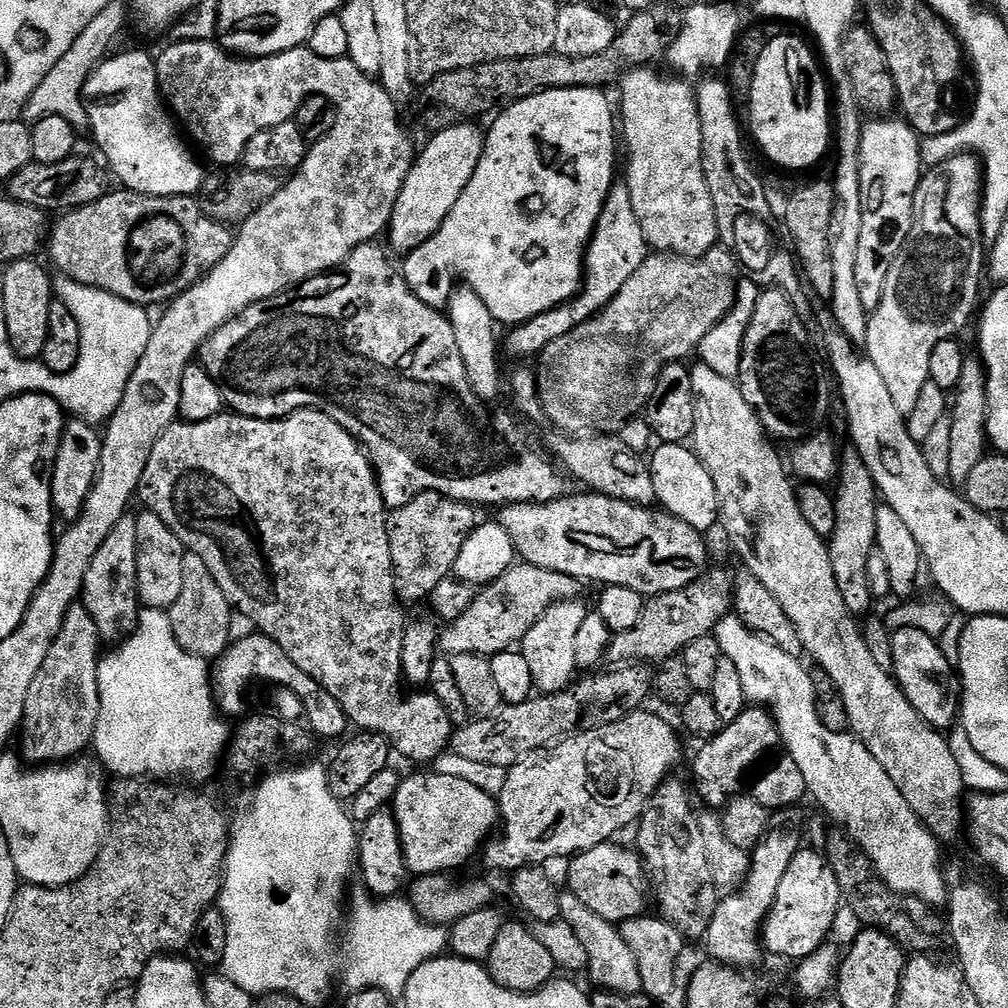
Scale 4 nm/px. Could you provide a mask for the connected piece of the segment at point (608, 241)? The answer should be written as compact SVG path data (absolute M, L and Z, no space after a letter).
M613 183L612 189L608 191L606 202L602 206L602 214L596 223L596 229L592 232L592 238L588 242L588 247L584 253L584 279L580 286L580 291L572 297L566 304L559 304L557 308L546 310L542 314L538 314L534 318L530 318L524 324L517 324L511 329L512 332L508 336L508 348L516 356L532 356L539 357L542 350L546 350L546 346L550 342L554 342L554 338L562 338L562 334L570 334L575 328L592 319L596 313L601 312L606 305L618 294L618 290L622 290L622 286L626 286L626 282L630 282L630 278L634 275L634 270L638 270L638 266L642 266L642 262L647 260L650 255L650 249L646 238L642 234L642 230L638 226L638 218L634 214L634 206L630 202L630 192L627 183Z

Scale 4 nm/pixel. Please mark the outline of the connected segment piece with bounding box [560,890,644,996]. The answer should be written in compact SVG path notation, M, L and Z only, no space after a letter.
M567 890L560 893L560 919L568 923L574 934L578 934L578 942L582 942L588 959L587 975L592 975L597 989L617 992L623 996L639 996L643 993L642 974L638 974L638 962L635 961L630 946L626 946L617 925L606 922L606 918L598 918L598 914L590 910L590 906L583 904L575 894Z

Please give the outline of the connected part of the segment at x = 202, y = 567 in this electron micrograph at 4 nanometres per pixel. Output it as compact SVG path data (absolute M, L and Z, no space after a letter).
M185 551L182 594L178 594L178 602L174 602L174 606L166 612L168 624L172 627L171 639L190 655L200 656L205 662L215 661L232 643L230 618L233 611L226 594L222 594L218 582L214 582L210 570L206 570L206 562L202 562L198 554Z

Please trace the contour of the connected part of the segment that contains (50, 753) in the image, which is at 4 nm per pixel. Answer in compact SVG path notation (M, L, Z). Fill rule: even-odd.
M81 603L69 608L54 645L34 678L23 707L23 757L32 764L66 762L81 755L95 741L100 713L97 666L102 656L102 637Z

